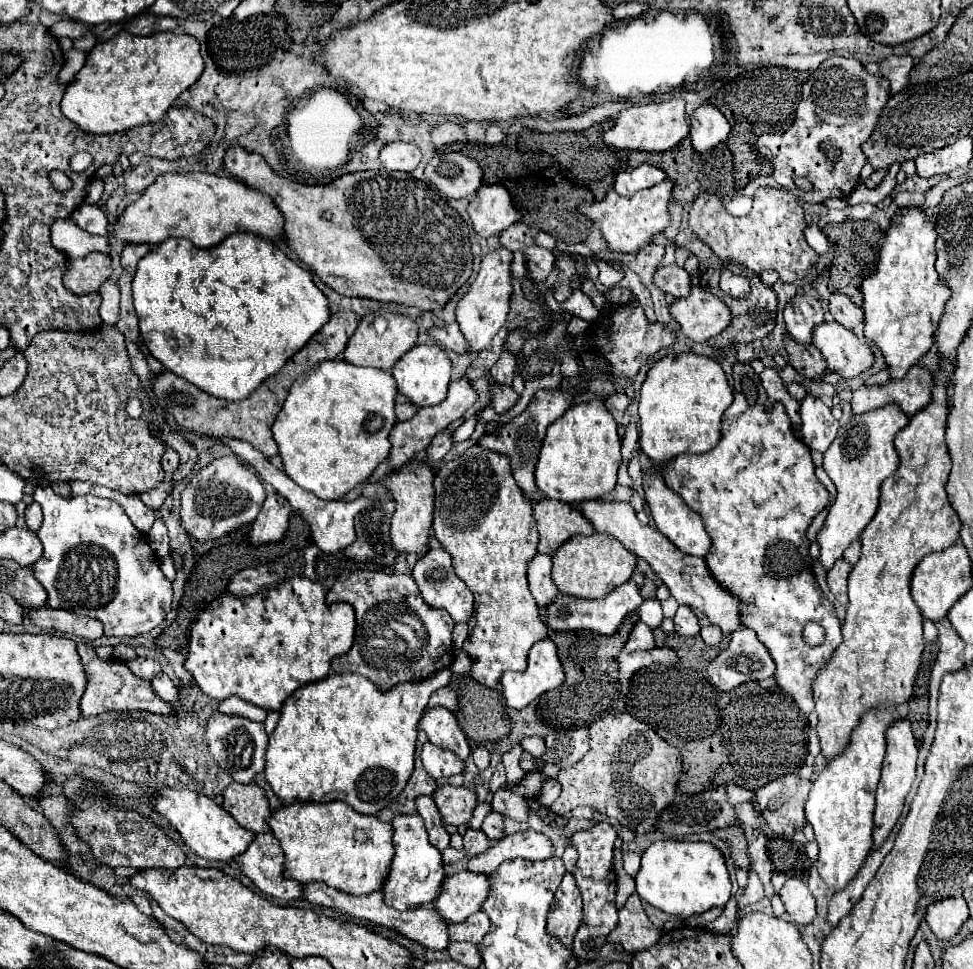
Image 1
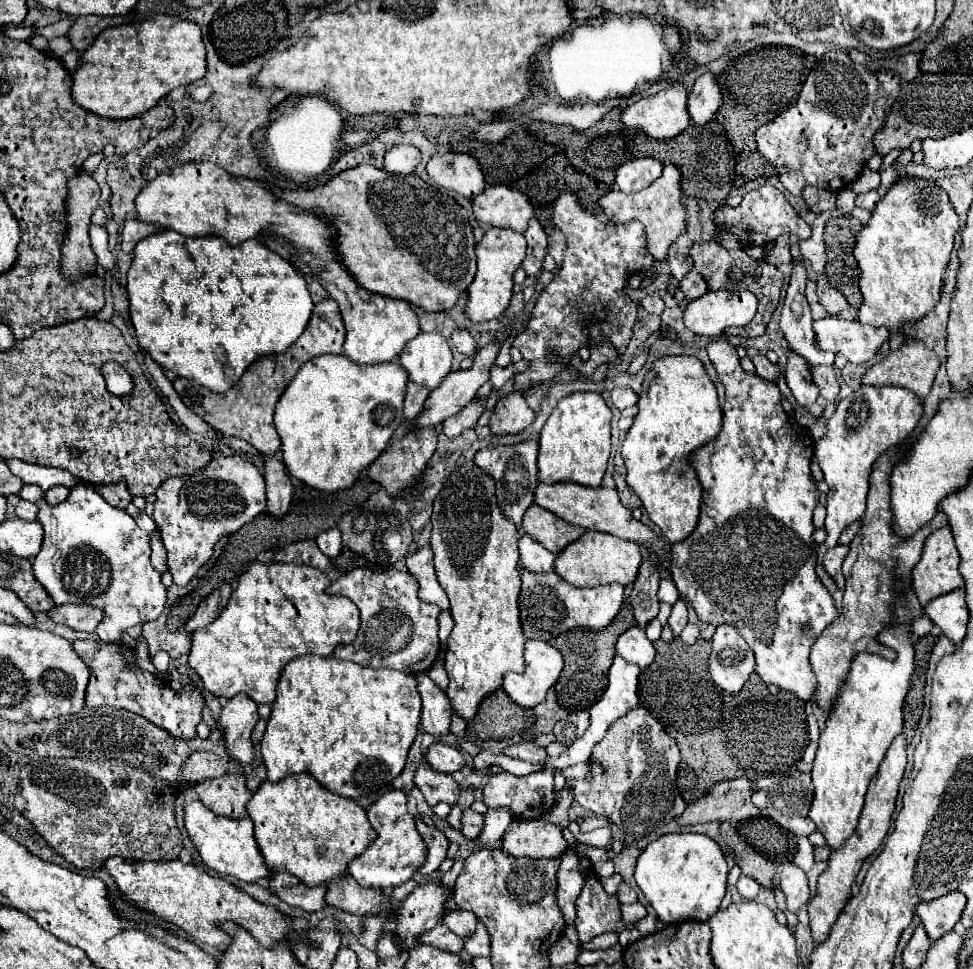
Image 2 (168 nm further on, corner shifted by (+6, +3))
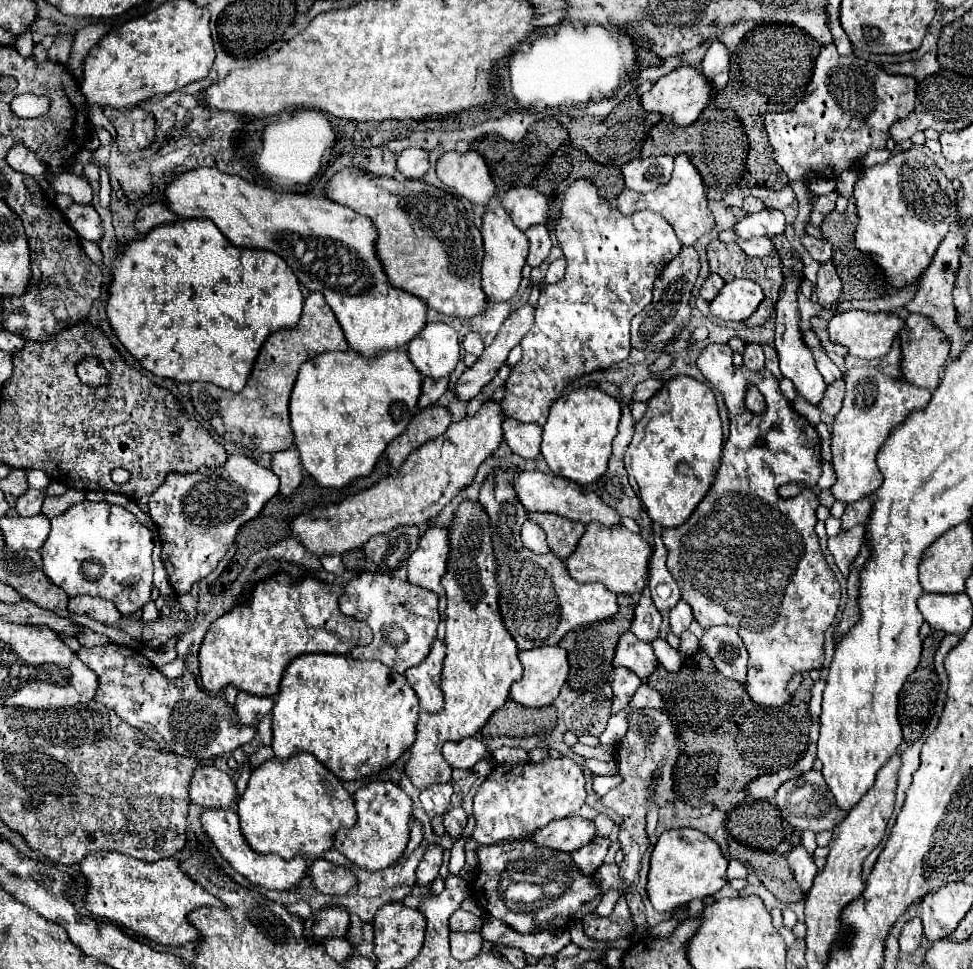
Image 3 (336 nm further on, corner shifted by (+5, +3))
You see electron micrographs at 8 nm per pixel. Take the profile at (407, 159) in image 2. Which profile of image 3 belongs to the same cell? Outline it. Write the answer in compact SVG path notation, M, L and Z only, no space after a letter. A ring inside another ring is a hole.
M407 148L397 158L397 168L407 178L421 178L429 170L429 154L421 148Z

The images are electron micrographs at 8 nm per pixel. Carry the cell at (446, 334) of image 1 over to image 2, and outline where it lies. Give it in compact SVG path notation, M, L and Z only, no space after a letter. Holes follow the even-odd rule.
M454 330L452 336L450 336L450 344L452 344L454 350L458 350L458 352L462 352L466 356L470 356L474 352L474 348L476 348L476 340L466 330Z

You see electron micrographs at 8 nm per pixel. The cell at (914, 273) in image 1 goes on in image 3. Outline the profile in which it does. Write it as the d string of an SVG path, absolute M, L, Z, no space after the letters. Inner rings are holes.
M921 146L901 150L885 164L865 168L855 182L853 200L859 216L855 246L873 256L887 282L895 288L903 288L923 276L939 242L957 218L957 192Z

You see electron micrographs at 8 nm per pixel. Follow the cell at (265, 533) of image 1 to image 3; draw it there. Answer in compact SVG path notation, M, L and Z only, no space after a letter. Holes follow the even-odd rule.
M291 446L285 452L275 452L273 454L273 462L271 462L271 470L279 476L281 480L281 488L279 492L285 496L291 496L297 486L303 480L303 472L301 472L301 456L295 450L295 446Z

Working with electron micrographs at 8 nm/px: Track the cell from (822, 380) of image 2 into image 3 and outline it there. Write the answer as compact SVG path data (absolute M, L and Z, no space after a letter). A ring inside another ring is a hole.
M837 382L829 386L825 392L825 398L821 400L821 410L825 410L829 416L835 416L841 410L843 396L845 396L845 382Z

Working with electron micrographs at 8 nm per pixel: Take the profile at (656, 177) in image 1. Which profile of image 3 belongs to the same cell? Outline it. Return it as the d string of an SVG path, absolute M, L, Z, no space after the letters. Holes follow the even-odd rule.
M655 156L631 160L623 166L623 178L627 188L635 192L655 190L659 184L667 184L673 172L673 156Z

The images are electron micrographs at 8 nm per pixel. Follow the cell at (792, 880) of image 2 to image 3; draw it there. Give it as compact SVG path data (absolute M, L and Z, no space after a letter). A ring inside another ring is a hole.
M797 844L797 846L791 850L791 854L789 854L787 860L789 860L789 866L791 866L791 870L793 870L793 876L797 878L797 882L801 884L801 888L803 888L805 892L809 892L809 888L811 888L811 884L813 884L813 878L815 878L815 874L817 874L817 866L815 866L811 854L805 850L803 844Z

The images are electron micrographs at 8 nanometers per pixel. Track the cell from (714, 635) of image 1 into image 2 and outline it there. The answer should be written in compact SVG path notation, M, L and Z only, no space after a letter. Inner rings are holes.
M688 624L688 626L684 628L684 632L680 634L680 638L682 638L686 644L694 644L694 642L700 640L700 628L698 628L696 624Z

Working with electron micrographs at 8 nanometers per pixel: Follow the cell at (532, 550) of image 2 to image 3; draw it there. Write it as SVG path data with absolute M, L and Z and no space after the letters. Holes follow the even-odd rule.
M525 520L523 522L523 530L521 530L521 538L525 542L525 546L529 550L533 550L535 554L547 554L551 552L549 546L547 546L547 540L545 540L545 532L539 524L535 524L533 520Z

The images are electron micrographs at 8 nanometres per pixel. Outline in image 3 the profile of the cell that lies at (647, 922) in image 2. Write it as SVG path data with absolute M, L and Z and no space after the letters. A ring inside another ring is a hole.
M625 898L617 900L611 916L597 916L597 914L587 914L583 920L583 930L591 940L597 942L613 942L619 938L629 936L633 924L631 924L631 914L627 908Z

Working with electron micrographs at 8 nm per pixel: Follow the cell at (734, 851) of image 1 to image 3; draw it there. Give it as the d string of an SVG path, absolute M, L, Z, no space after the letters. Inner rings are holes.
M729 840L729 854L731 858L745 864L745 868L751 874L755 874L765 884L765 888L771 890L781 902L791 904L805 898L805 894L801 892L801 886L795 882L789 870L785 856L775 852L753 850L753 848L741 846L735 840Z

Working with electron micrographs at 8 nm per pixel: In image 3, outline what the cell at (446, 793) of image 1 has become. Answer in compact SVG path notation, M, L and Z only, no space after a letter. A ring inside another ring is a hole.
M465 500L457 508L457 516L449 530L449 570L443 576L443 588L447 594L447 656L443 660L441 690L445 704L439 712L419 716L417 738L409 748L411 758L405 764L405 774L419 790L451 780L451 766L445 762L441 746L445 742L475 736L491 714L507 702L511 684L523 674L523 666L517 658L517 644L505 630L497 612L497 562L493 558L489 522L481 510L481 504Z

